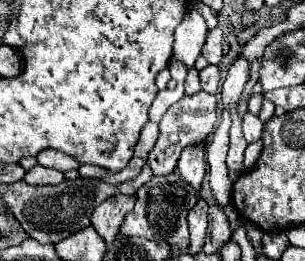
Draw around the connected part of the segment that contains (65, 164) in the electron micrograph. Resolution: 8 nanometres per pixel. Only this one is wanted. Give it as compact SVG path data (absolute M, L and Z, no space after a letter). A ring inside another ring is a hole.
M43 150L43 152L39 152L37 162L47 166L47 168L55 168L59 172L69 172L69 170L77 170L79 168L79 164L71 156L63 154L63 152L57 152L57 150Z

